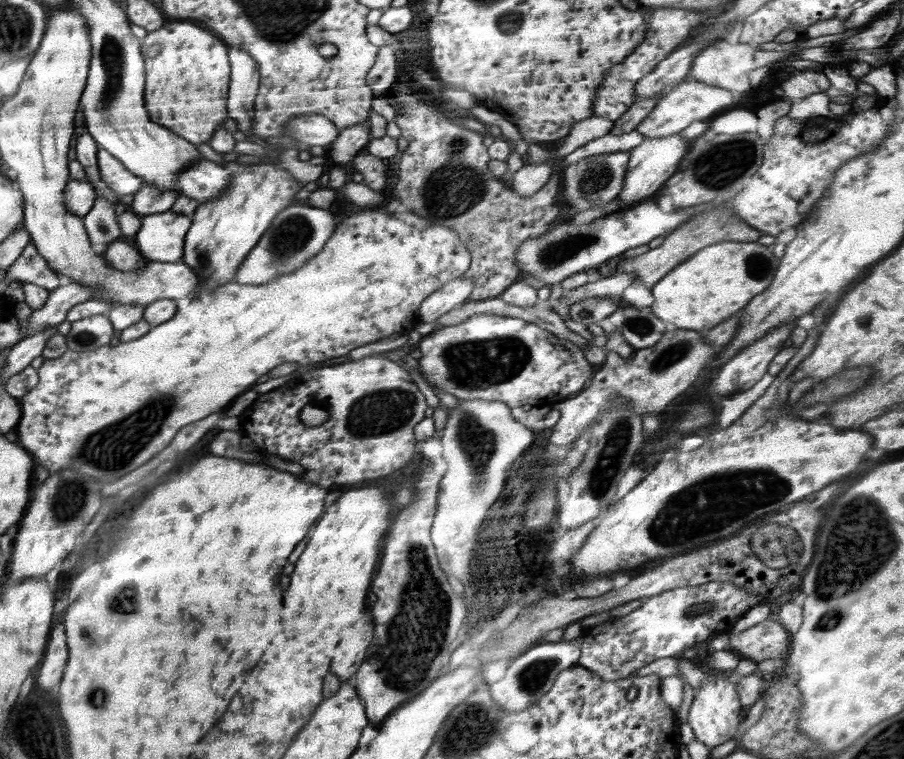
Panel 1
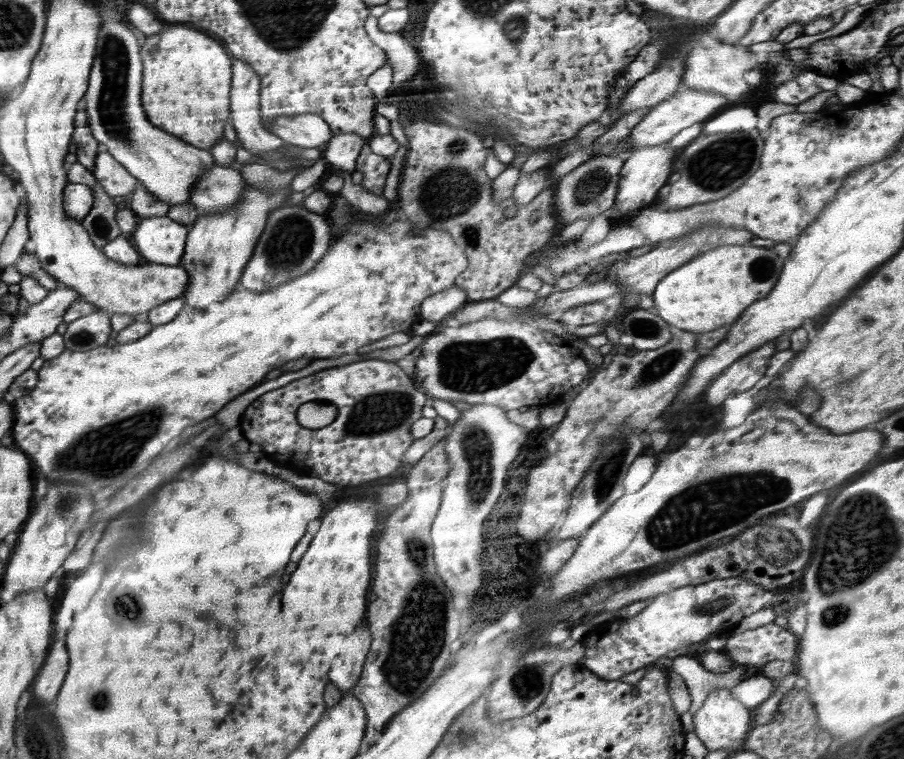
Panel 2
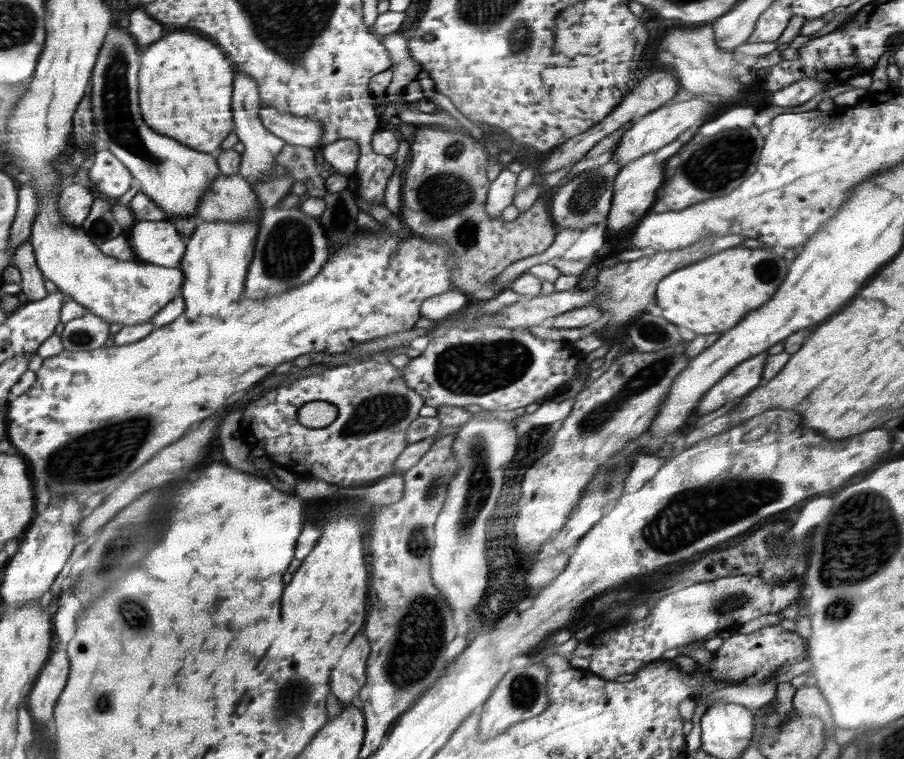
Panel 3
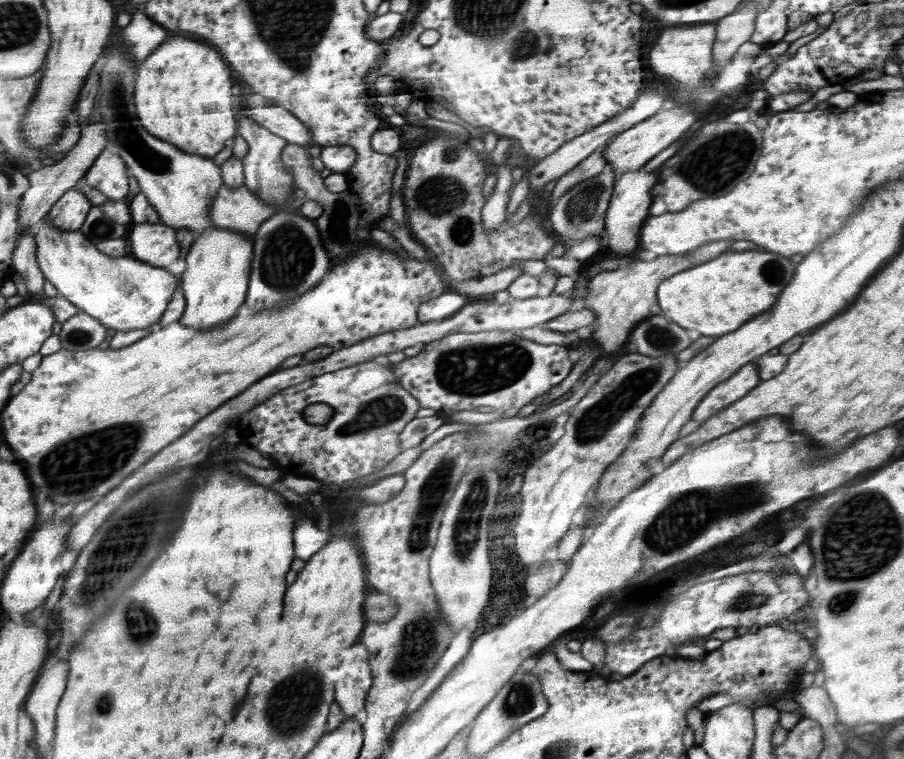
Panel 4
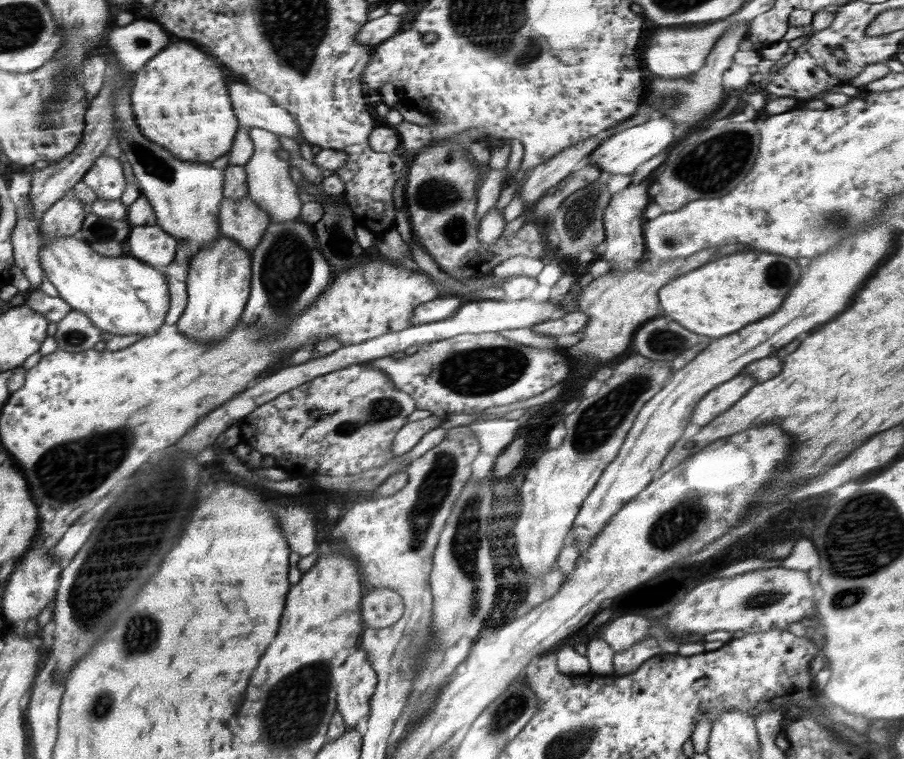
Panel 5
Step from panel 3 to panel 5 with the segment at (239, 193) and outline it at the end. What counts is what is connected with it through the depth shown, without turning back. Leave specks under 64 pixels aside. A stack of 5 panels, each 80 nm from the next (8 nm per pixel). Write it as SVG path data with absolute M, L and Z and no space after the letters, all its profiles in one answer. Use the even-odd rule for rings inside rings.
M223 197L219 211L221 236L227 236L250 255L257 250L271 220L249 197L232 200Z

